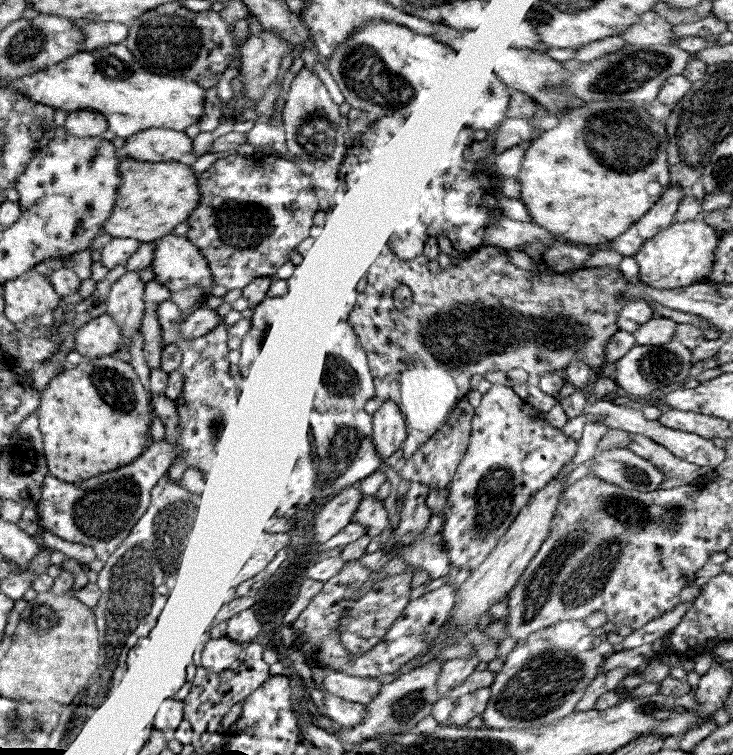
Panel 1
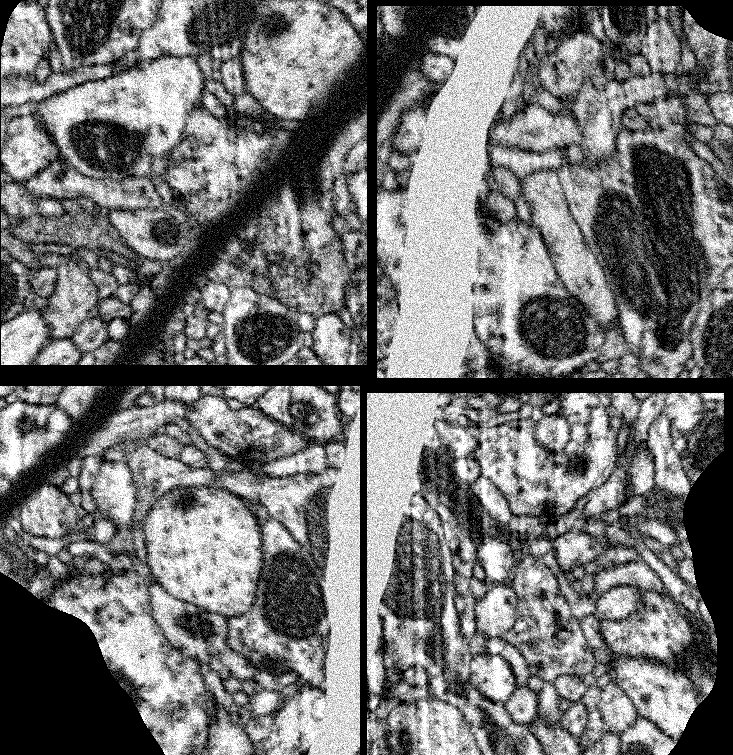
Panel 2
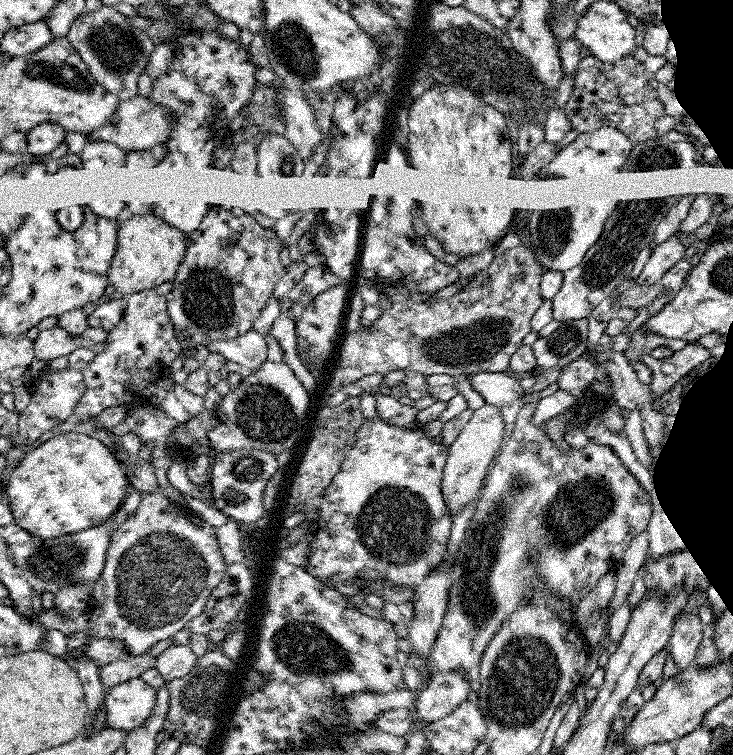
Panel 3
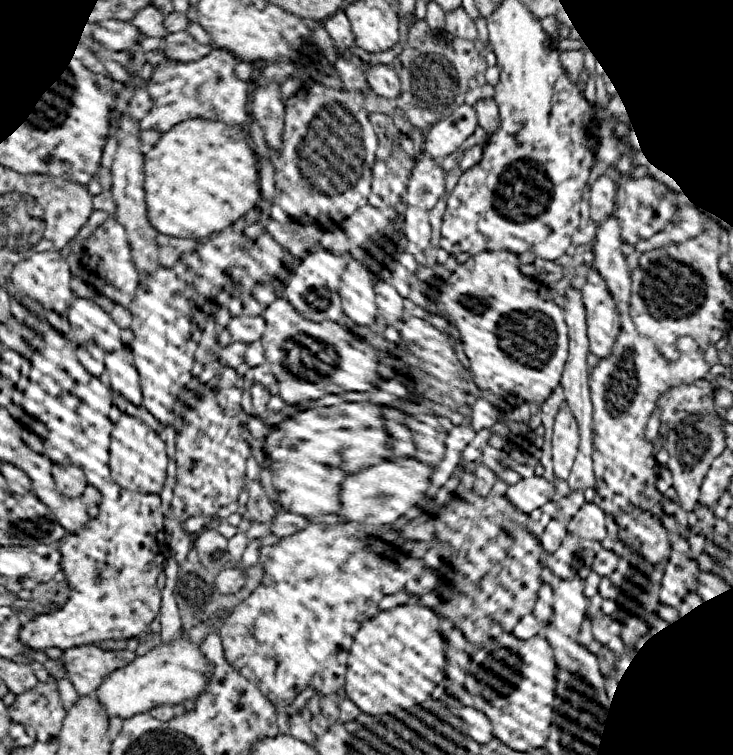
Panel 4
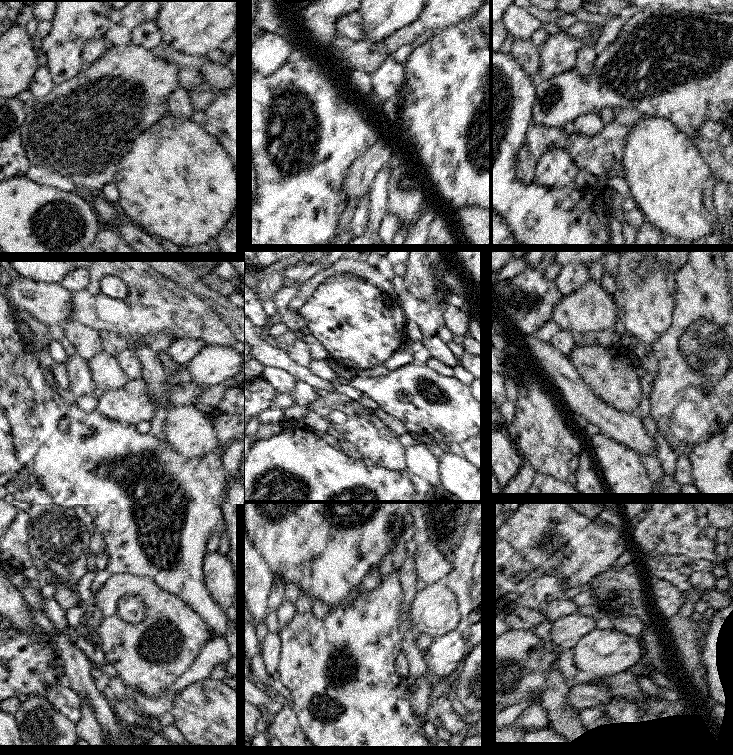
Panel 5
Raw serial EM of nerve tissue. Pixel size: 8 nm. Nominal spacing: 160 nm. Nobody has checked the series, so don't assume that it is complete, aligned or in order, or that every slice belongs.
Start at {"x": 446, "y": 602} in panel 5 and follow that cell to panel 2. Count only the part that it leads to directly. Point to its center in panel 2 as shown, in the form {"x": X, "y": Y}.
{"x": 494, "y": 500}

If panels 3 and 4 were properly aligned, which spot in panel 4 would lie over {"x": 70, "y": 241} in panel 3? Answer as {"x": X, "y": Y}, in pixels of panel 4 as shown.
{"x": 61, "y": 426}

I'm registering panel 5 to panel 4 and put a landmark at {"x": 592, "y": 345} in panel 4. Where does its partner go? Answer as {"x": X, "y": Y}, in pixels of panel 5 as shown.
{"x": 211, "y": 537}

